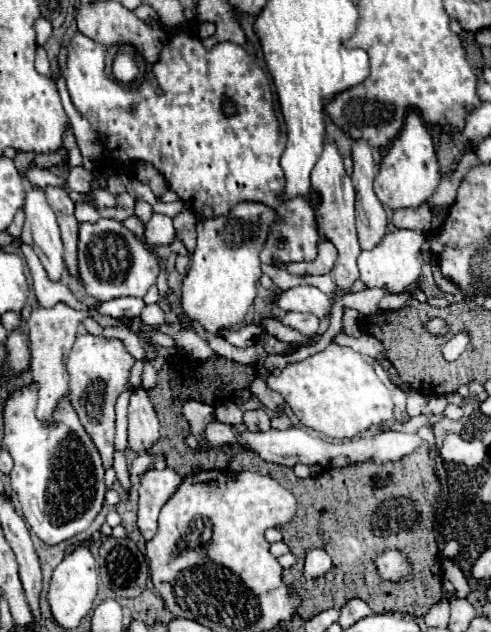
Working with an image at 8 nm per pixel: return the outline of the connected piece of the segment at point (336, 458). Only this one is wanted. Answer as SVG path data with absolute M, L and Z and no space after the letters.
M270 428L268 432L244 432L238 438L240 446L246 446L250 450L254 450L260 458L264 458L266 462L276 462L282 466L296 466L296 464L320 464L322 468L344 468L348 464L360 464L360 462L374 462L374 464L384 464L388 460L400 460L406 454L410 454L412 450L416 450L424 440L414 432L414 434L406 434L406 432L380 432L376 436L368 436L368 438L352 438L352 440L344 440L344 442L328 442L322 438L314 438L308 432L300 430L300 428L286 428L286 430L278 430L278 428Z

